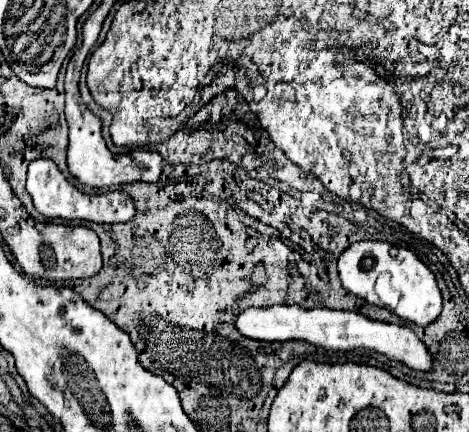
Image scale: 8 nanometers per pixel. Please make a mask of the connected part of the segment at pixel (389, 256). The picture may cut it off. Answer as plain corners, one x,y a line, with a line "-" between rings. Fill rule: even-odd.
356,241
338,257
338,275
346,291
362,297
366,303
394,310
400,319
426,327
440,315
442,295
434,273
404,247
384,241

